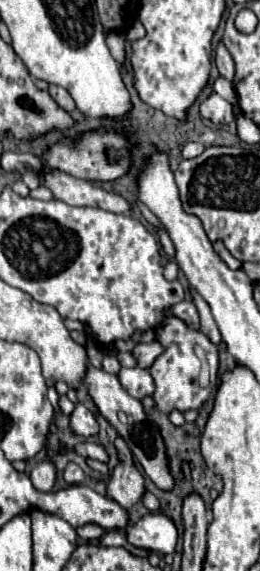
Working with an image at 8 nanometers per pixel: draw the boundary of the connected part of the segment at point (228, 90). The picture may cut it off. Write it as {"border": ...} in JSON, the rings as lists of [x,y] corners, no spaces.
{"border":[[[222,75],[214,81],[214,91],[218,93],[218,95],[222,95],[226,101],[230,101],[230,103],[234,103],[236,101],[236,91],[234,91],[234,85],[228,81],[228,79],[224,79]]]}

